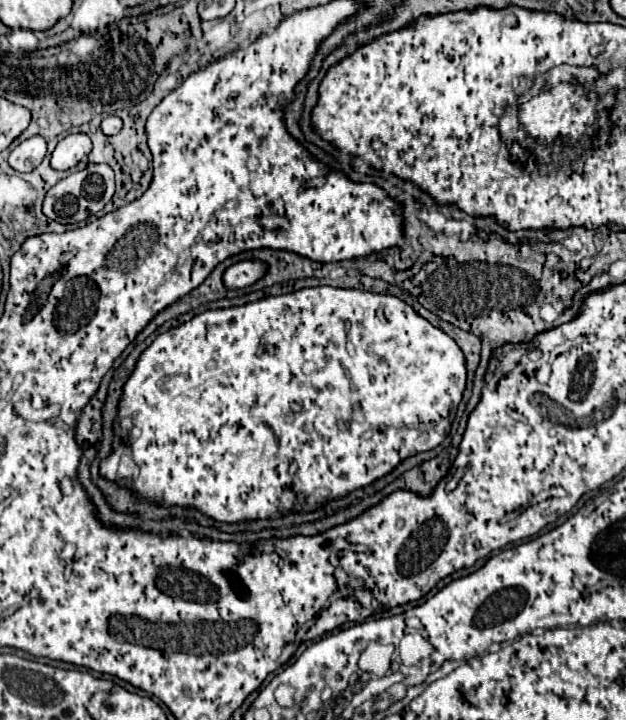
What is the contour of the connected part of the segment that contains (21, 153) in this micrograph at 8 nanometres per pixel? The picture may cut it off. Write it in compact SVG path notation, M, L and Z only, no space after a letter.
M41 135L29 137L23 143L19 143L11 155L9 155L9 165L15 171L33 171L45 157L47 153L47 141Z

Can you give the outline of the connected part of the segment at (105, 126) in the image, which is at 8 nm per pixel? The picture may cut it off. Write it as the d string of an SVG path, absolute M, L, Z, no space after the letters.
M105 117L103 121L101 121L101 131L105 133L105 135L115 135L115 133L119 133L123 129L123 121L119 119L119 117Z

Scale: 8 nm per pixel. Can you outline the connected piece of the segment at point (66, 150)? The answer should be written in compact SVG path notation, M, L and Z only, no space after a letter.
M71 133L63 137L53 149L51 167L57 171L69 171L89 153L91 153L91 139L83 133Z

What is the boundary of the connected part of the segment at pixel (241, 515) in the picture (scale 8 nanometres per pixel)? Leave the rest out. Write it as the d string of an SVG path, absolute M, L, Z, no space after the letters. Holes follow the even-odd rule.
M305 287L287 295L259 299L241 307L209 309L195 315L191 321L185 321L157 335L157 339L139 355L117 403L117 425L113 423L115 439L111 445L113 451L105 459L101 459L99 475L135 491L135 495L147 503L157 503L161 507L177 505L183 509L195 509L219 523L277 519L281 517L281 495L285 487L291 487L297 499L307 499L315 491L327 489L327 501L335 501L355 489L363 489L379 481L411 455L435 449L451 431L451 419L455 417L455 411L461 403L465 385L467 363L461 347L447 333L433 327L427 319L417 315L411 305L395 295L337 287ZM353 401L359 401L359 407L365 415L363 423L357 423L353 419L353 413L358 408L358 404ZM291 463L297 465L295 473L289 473Z

